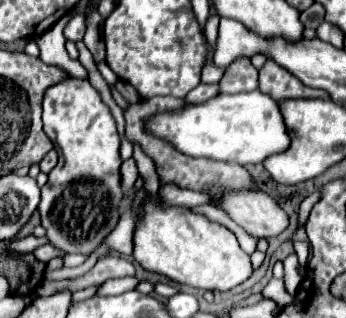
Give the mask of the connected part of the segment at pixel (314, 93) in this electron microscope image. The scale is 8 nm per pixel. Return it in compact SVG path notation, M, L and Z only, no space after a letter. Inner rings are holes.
M266 60L264 68L260 70L260 92L272 96L274 100L284 98L328 98L328 92L308 88L296 80L288 70L280 68L272 60Z

